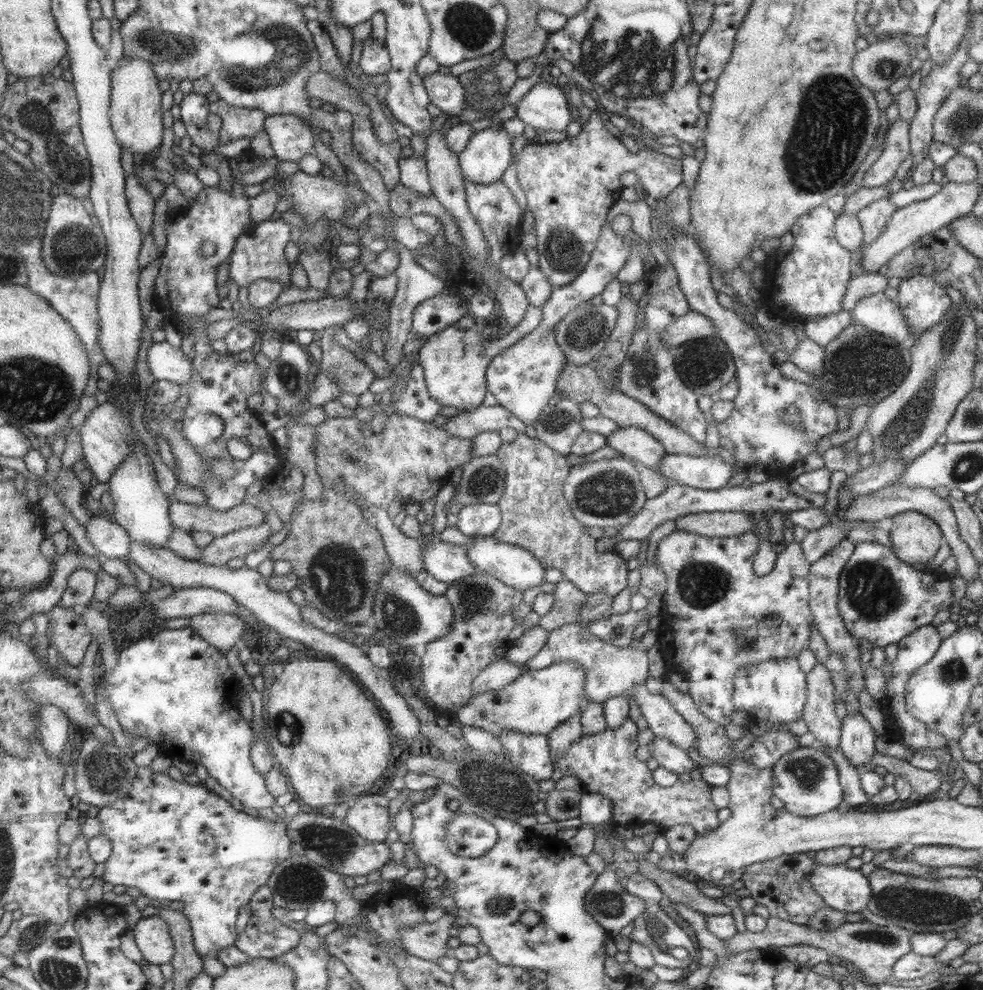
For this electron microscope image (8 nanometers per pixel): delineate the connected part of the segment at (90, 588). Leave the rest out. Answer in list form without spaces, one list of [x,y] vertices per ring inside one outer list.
[[[86,568],[75,570],[67,579],[67,588],[60,598],[60,605],[81,611],[96,598],[98,580],[97,572]]]

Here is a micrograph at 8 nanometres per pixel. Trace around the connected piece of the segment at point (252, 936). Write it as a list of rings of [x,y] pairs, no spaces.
[[[251,914],[243,930],[237,934],[234,945],[248,958],[263,957],[271,959],[291,950],[298,943],[299,937],[299,932],[283,925],[279,919],[271,918],[264,921]]]

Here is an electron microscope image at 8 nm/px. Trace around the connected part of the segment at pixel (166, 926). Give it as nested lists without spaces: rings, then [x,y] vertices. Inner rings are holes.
[[[160,914],[142,917],[133,931],[136,944],[149,963],[160,965],[174,959],[174,936],[170,924]]]

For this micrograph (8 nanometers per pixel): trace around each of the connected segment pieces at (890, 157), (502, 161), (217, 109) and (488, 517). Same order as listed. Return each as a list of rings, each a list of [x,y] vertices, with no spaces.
[[[901,117],[890,122],[884,136],[882,151],[879,157],[863,173],[861,187],[873,188],[892,180],[897,166],[904,162],[905,156],[910,152],[908,139],[909,125],[910,123]]]
[[[486,127],[474,131],[458,154],[458,163],[465,181],[491,184],[501,178],[513,160],[509,135],[504,128],[498,131]]]
[[[221,99],[209,103],[209,112],[221,119],[218,130],[220,145],[238,138],[251,138],[264,131],[263,121],[266,114],[258,108],[241,108],[225,104]]]
[[[483,502],[467,505],[457,514],[456,526],[464,536],[491,536],[499,528],[502,518],[496,504]]]

